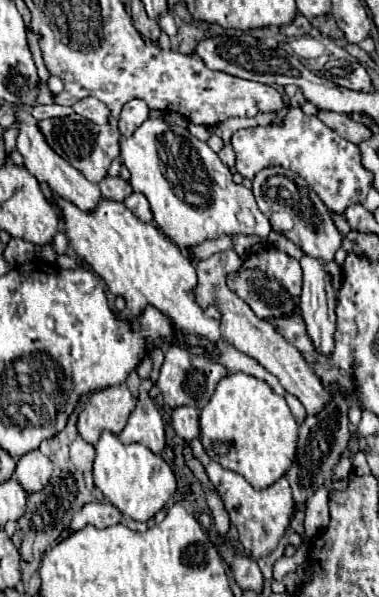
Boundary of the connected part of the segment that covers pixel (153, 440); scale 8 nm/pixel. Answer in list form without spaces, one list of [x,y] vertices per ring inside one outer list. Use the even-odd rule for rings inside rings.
[[[142,380],[138,404],[118,438],[122,444],[138,442],[150,448],[154,454],[160,454],[164,448],[164,420],[148,396],[150,388],[152,380]]]

